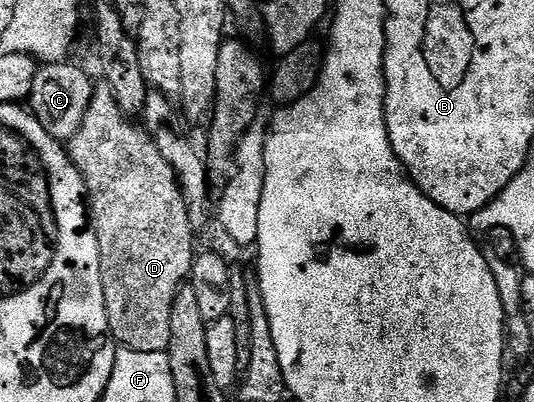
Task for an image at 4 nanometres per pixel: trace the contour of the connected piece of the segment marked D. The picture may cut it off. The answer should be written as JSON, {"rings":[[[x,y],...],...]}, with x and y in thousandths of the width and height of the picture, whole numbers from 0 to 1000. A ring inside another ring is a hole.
{"rings":[[[180,216],[154,313],[131,343],[129,386],[174,490],[174,555],[189,632],[189,711],[197,721],[208,836],[217,858],[264,881],[287,881],[311,876],[316,861],[316,789],[335,719],[352,704],[363,662],[369,577],[354,552],[343,468],[324,413],[316,413],[273,316],[255,308],[227,274],[206,219]]]}

